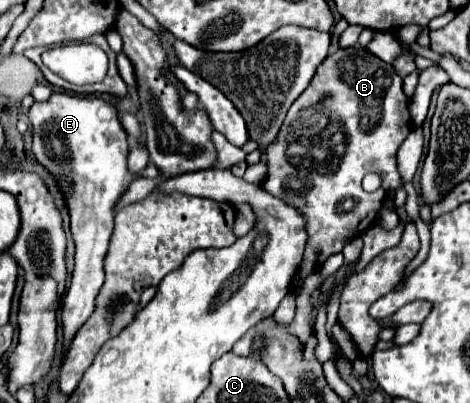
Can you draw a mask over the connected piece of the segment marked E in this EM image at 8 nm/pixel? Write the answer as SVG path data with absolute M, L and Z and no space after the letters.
M54 92L46 102L34 102L28 118L34 128L32 152L36 160L52 172L66 196L70 210L70 230L76 242L72 282L62 302L64 356L72 344L72 336L76 336L80 326L88 320L88 316L92 316L96 296L104 284L102 262L114 228L114 204L136 176L156 178L160 176L160 170L154 164L148 164L138 174L128 172L126 132L120 126L116 108L100 98L82 98L66 92Z

